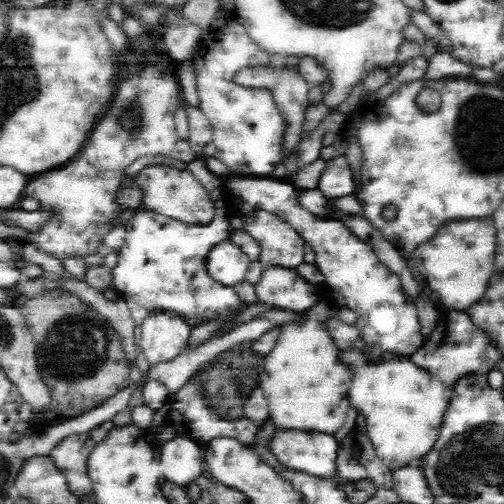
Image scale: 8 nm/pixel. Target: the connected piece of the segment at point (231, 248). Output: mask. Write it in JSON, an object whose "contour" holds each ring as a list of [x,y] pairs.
{"contour":[[[222,240],[220,244],[216,244],[206,256],[206,268],[210,277],[231,287],[245,281],[249,264],[248,255],[229,240]]]}

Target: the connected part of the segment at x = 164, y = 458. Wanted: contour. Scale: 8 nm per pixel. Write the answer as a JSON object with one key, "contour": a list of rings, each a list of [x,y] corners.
{"contour":[[[175,436],[157,445],[158,463],[164,481],[188,487],[197,480],[204,468],[203,446],[196,441]]]}

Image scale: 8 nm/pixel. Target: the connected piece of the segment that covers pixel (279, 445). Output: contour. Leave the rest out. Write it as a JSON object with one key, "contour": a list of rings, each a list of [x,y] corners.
{"contour":[[[276,428],[272,439],[265,448],[268,448],[285,468],[290,468],[296,472],[304,472],[318,479],[334,479],[337,476],[338,441],[330,434]]]}

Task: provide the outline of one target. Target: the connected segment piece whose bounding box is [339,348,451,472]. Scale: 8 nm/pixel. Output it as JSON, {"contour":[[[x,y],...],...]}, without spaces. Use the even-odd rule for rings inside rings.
{"contour":[[[350,348],[340,350],[339,360],[352,376],[348,395],[350,406],[366,416],[367,437],[382,464],[394,472],[423,458],[430,444],[435,443],[436,428],[445,415],[451,391],[432,378],[426,369],[405,357],[368,360],[365,352]]]}

